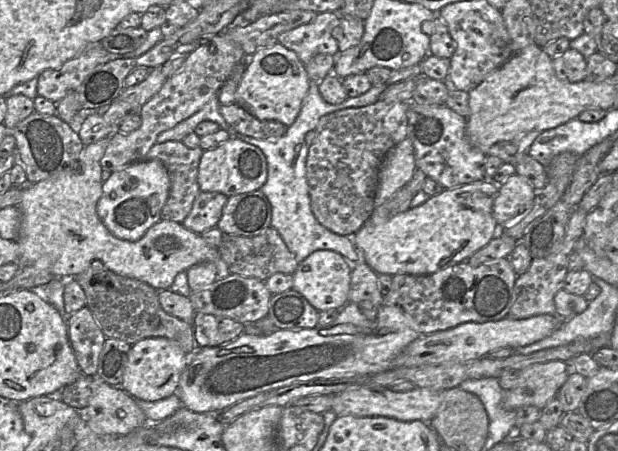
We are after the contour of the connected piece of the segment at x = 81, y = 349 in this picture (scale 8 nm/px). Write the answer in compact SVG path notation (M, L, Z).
M87 306L67 316L68 336L83 375L97 376L100 353L106 337Z

